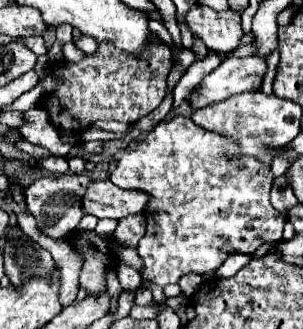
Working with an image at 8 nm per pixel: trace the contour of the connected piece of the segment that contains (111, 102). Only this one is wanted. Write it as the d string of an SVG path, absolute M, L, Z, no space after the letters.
M101 43L95 55L87 55L81 63L69 63L69 61L59 61L51 71L63 79L63 83L51 93L51 97L45 99L45 109L49 113L51 123L57 127L57 131L67 131L67 133L77 133L87 129L99 119L107 121L119 121L119 123L135 123L141 117L149 115L165 97L165 79L171 71L171 51L165 43L157 43L145 59L137 59L125 51L117 51L111 43Z

